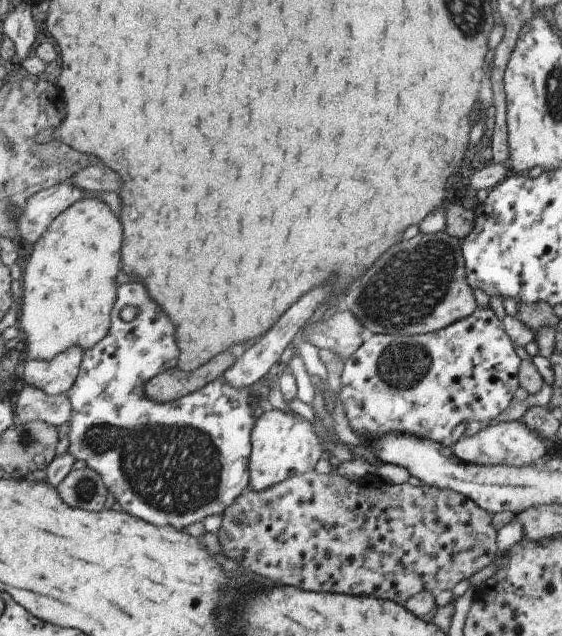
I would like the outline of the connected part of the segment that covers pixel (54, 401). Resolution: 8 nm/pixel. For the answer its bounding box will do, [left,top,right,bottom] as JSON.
[16,385,74,427]

